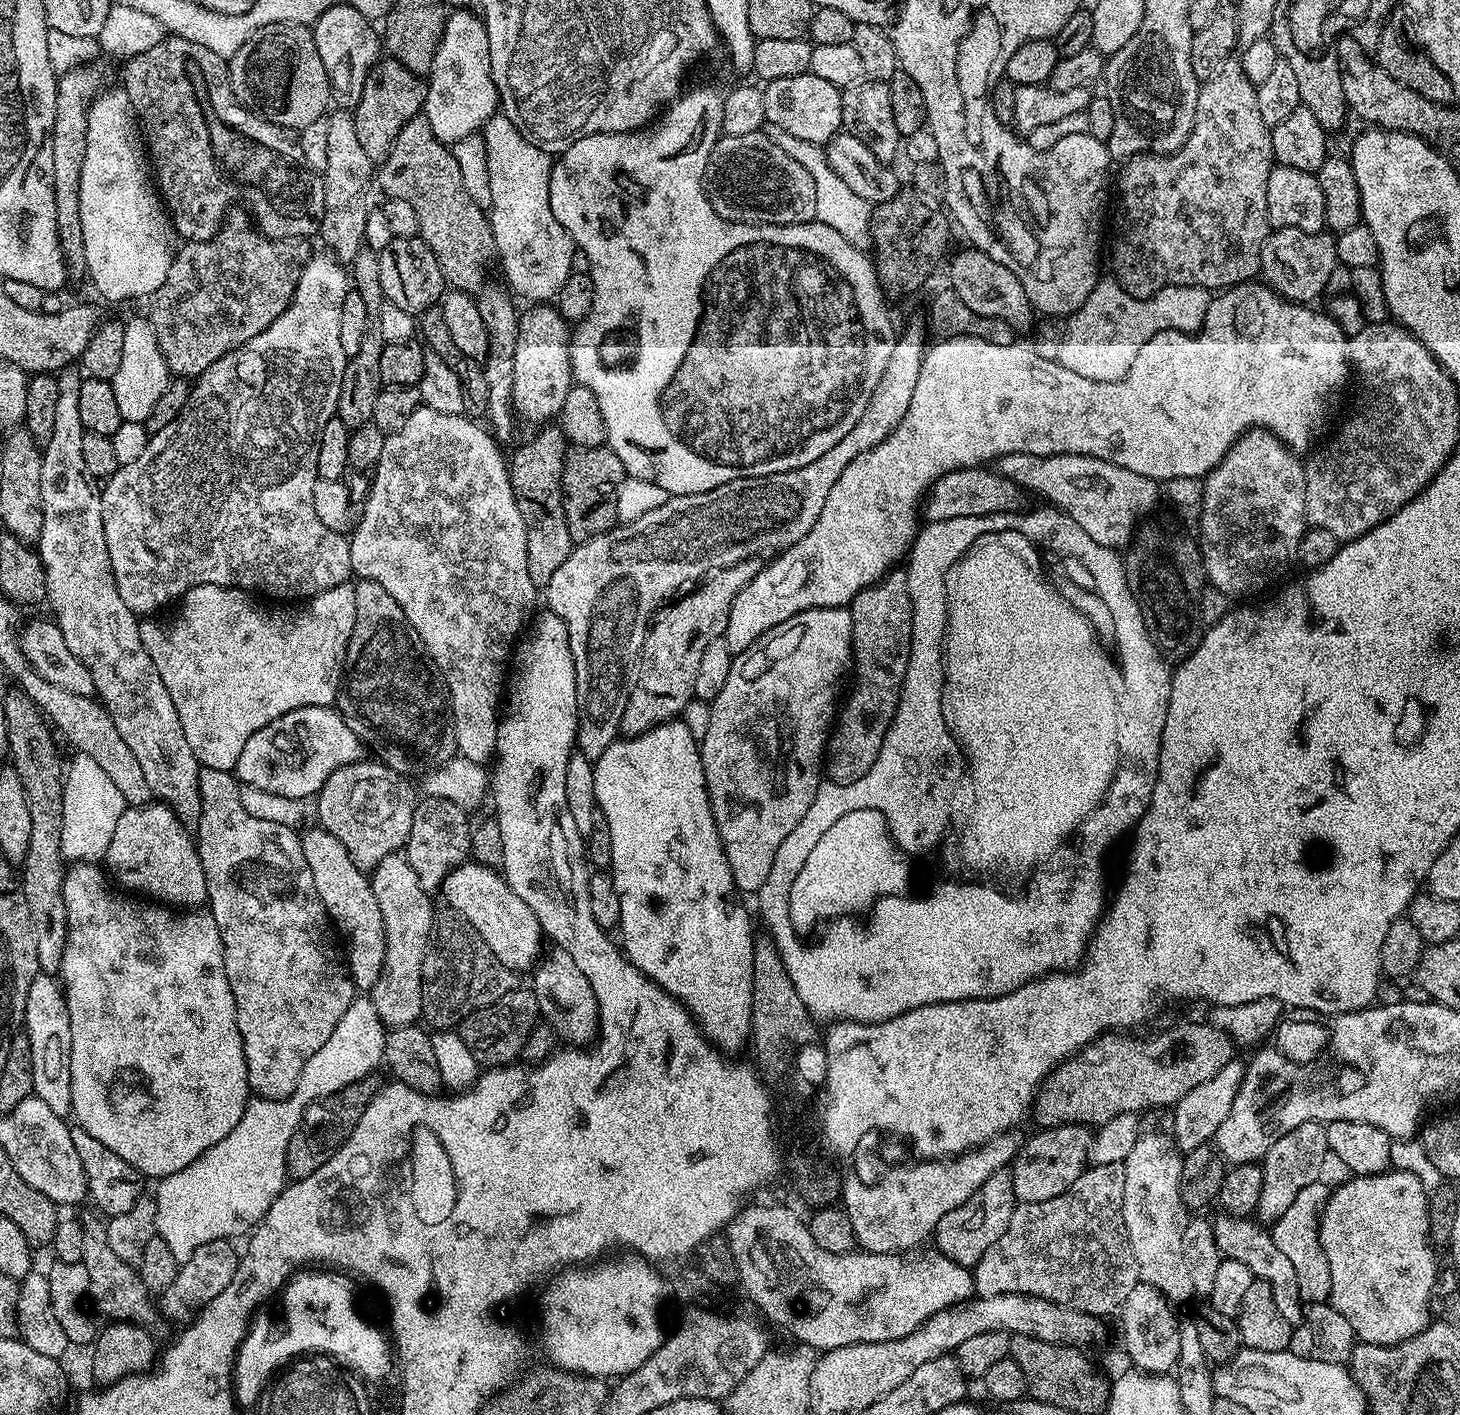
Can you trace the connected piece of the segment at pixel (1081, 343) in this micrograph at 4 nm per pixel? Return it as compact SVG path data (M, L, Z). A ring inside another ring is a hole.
M1101 278L1084 305L1067 321L1066 327L1072 333L1072 352L1062 342L1064 356L1060 360L1068 360L1068 356L1072 360L1116 360L1116 376L1120 380L1134 366L1134 358L1138 358L1138 350L1147 340L1166 330L1199 332L1208 313L1209 299L1209 289L1198 286L1174 286L1147 298L1137 298L1123 291L1115 279ZM1084 328L1096 328L1092 340L1088 340Z

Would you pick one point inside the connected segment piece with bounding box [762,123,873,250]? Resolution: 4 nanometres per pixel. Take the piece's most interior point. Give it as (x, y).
(837, 206)

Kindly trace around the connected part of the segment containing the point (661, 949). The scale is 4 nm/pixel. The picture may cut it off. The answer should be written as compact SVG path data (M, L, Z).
M677 718L674 720L668 720L665 724L659 724L656 728L651 728L648 732L643 732L637 736L630 736L627 738L617 738L609 746L609 748L601 754L594 761L594 794L596 795L596 806L599 815L602 817L603 823L607 824L610 830L610 850L612 851L612 866L610 869L610 875L614 886L618 890L618 898L620 899L620 922L618 925L618 932L624 935L622 939L622 951L625 956L628 957L628 961L632 963L638 970L642 970L642 974L646 974L657 986L663 990L663 992L669 992L676 1000L680 1001L689 1012L692 1013L696 1023L700 1025L700 1030L703 1032L704 1037L708 1039L711 1044L716 1045L721 1052L725 1054L736 1054L732 1052L740 1052L745 1047L746 1049L750 1044L750 1037L752 1035L752 995L754 994L754 931L752 932L752 920L748 917L746 909L740 905L740 899L742 899L741 893L736 887L736 883L732 881L732 875L730 874L730 862L726 862L726 854L724 853L724 847L722 846L722 838L718 834L718 826L714 822L714 814L712 813L712 807L708 801L708 791L706 790L706 778L704 777L704 771L702 770L702 762L700 761L700 746L697 737L692 737L692 732L683 724L683 719Z

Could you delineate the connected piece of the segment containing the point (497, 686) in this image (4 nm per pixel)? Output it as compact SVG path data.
M421 406L414 410L414 414L410 414L410 418L406 418L402 430L384 437L382 458L378 458L374 475L370 480L368 498L362 505L364 513L361 516L359 513L354 524L354 531L350 536L350 562L352 571L357 577L378 582L378 586L383 586L390 593L390 598L394 598L394 602L402 606L408 619L408 625L420 635L428 656L432 663L440 669L448 687L448 703L452 710L452 725L456 731L456 746L459 755L483 765L487 763L487 759L489 761L495 755L498 726L502 719L498 709L501 707L502 693L506 688L506 669L533 615L532 607L536 604L538 589L534 582L530 582L530 574L526 566L526 522L522 522L522 514L518 514L514 490L508 477L509 461L500 453L501 445L491 431L484 426L479 428L476 424L479 423L475 419L464 414L458 416L438 414L438 410L430 410Z

